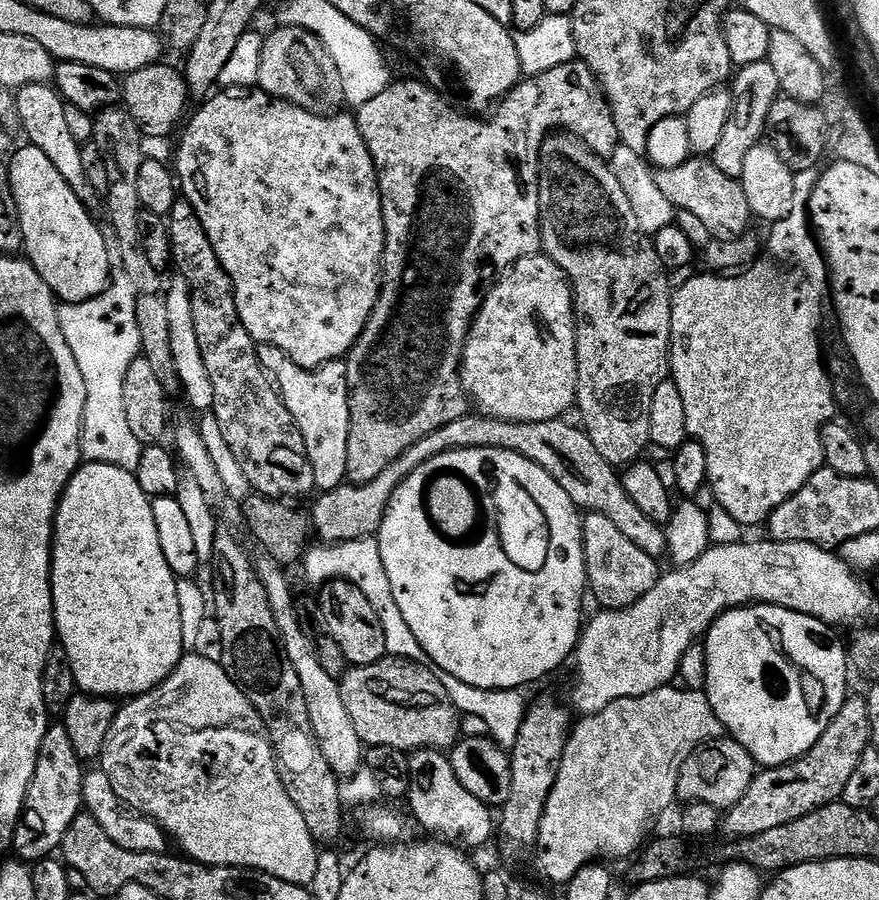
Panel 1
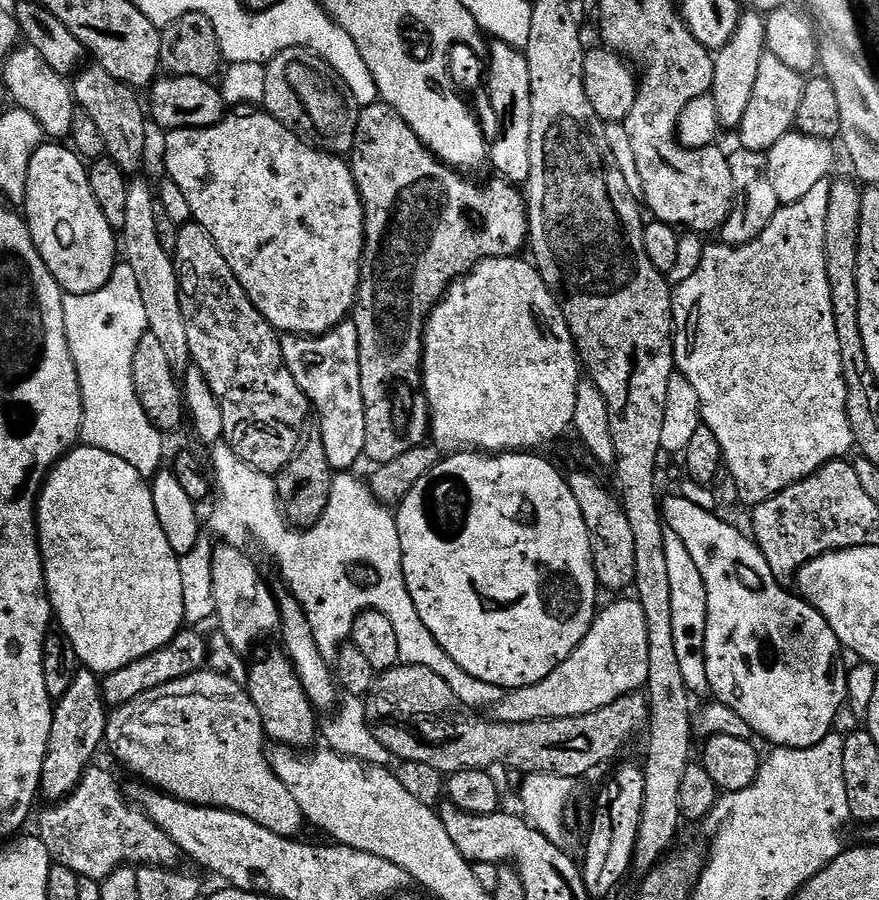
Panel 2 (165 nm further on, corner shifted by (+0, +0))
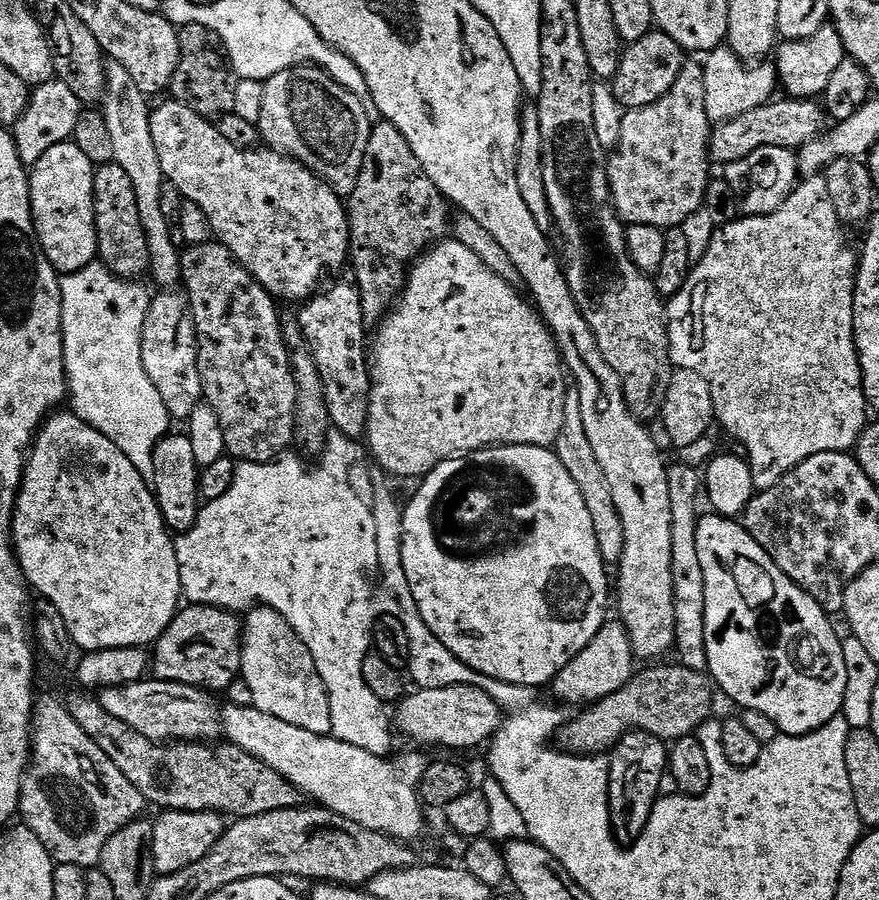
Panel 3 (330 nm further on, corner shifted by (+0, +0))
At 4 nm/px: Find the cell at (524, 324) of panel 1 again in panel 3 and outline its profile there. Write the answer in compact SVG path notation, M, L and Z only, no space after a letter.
M454 238L445 239L429 248L419 260L411 265L398 303L385 315L379 325L380 333L376 336L376 352L374 348L374 367L371 369L372 397L368 407L366 448L373 461L389 477L423 478L429 472L433 472L442 462L470 452L481 452L484 448L498 448L505 444L538 446L539 448L552 448L555 445L558 434L562 430L564 399L570 387L566 379L564 357L560 355L556 339L552 337L551 330L548 329L548 325L544 323L539 312L523 295L520 297L516 292L519 291L513 285L507 284L502 278L498 278L498 274L494 274L494 270L487 268L482 258L474 254L474 250L466 250L466 246L462 246Z

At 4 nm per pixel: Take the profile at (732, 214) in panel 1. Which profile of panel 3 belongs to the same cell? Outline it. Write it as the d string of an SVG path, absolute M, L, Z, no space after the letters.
M685 63L682 74L678 76L678 82L674 82L674 86L669 90L657 104L651 104L645 108L637 108L635 110L625 111L622 118L622 138L618 142L618 146L614 149L614 155L608 161L608 181L610 182L610 190L612 191L612 205L616 207L616 212L625 225L641 224L642 226L654 226L655 228L679 228L686 222L688 218L696 211L703 209L704 195L708 192L708 164L710 165L710 157L708 154L708 141L710 139L710 121L706 114L706 82L704 81L704 70L699 63Z

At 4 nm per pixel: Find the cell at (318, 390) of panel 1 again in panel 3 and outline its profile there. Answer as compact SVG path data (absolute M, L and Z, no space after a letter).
M355 283L332 284L317 291L298 312L298 319L308 349L318 362L318 374L322 374L322 386L326 386L326 402L330 410L333 429L339 435L360 440L368 431L368 407L372 397L370 352L364 349L364 314L362 298Z

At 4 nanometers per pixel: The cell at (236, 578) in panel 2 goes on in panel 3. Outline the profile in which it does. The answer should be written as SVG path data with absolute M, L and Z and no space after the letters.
M256 606L243 617L242 627L244 645L242 646L240 676L242 684L244 680L249 694L252 695L251 707L262 710L266 714L274 714L274 718L282 718L282 722L290 722L290 726L302 726L302 730L310 730L310 734L329 735L332 730L332 719L328 691L322 682L322 674L310 650L306 650L306 642L302 642L302 638L293 630L290 622L286 622L286 618L282 618L282 614L274 610Z

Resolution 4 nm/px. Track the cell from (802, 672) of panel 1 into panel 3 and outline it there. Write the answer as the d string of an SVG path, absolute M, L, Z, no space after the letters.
M701 515L697 519L696 537L698 538L698 562L702 566L702 578L706 582L706 658L708 659L707 675L711 683L719 691L721 688L740 707L740 710L758 710L758 714L766 714L766 718L774 721L777 733L786 736L805 736L826 726L835 716L843 713L846 698L846 658L842 658L842 640L841 637L836 637L836 632L832 629L833 621L828 613L822 610L822 606L818 606L818 602L810 598L810 594L803 592L794 581L786 578L786 574L782 574L782 570L778 570L770 554L766 554L766 550L762 550L762 546L758 546L754 538L750 538L743 523L727 516L707 515Z

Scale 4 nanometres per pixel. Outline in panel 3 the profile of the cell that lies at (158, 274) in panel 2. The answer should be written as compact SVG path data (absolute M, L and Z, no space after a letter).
M112 62L108 64L108 73L106 74L106 91L102 101L102 111L106 118L106 126L110 130L114 145L115 163L126 170L130 177L130 182L134 182L134 194L138 198L138 214L142 222L142 230L146 234L146 246L150 250L150 276L153 276L160 286L176 286L181 283L180 257L181 249L176 249L176 244L172 241L174 238L173 225L162 212L162 192L166 183L162 174L162 162L158 162L158 150L154 150L154 138L150 134L150 118L152 117L152 108L150 107L149 97L138 90L134 83L134 78L126 71L126 66Z

